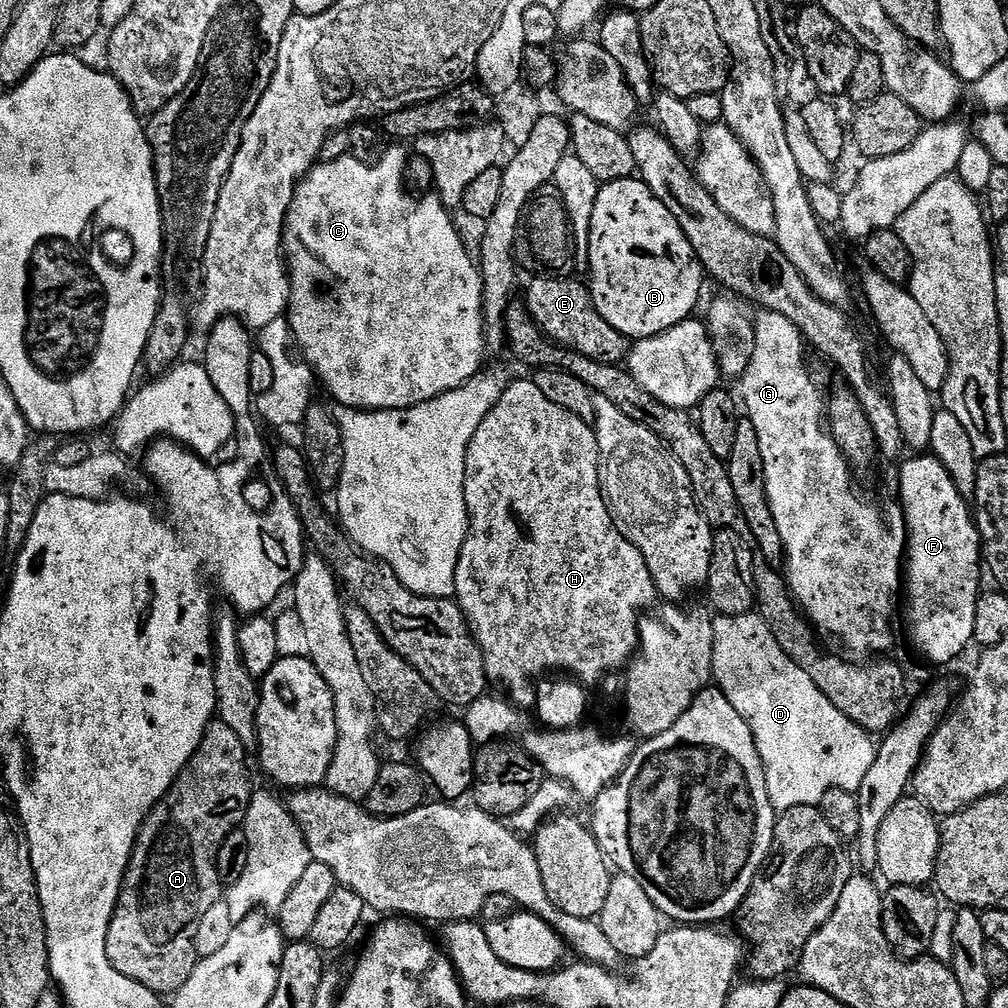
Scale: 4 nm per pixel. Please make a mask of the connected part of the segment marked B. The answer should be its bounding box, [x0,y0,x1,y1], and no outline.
[586,178,706,341]

